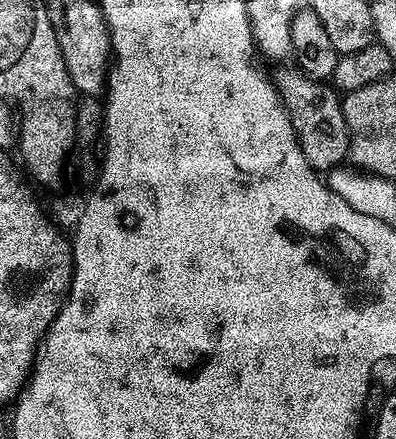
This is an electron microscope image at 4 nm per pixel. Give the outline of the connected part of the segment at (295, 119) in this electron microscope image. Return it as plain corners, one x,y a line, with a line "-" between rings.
299,68
280,70
274,74
274,85
280,91
280,102
296,129
302,156
317,172
332,172
348,158
348,125
339,93
327,81
311,78

